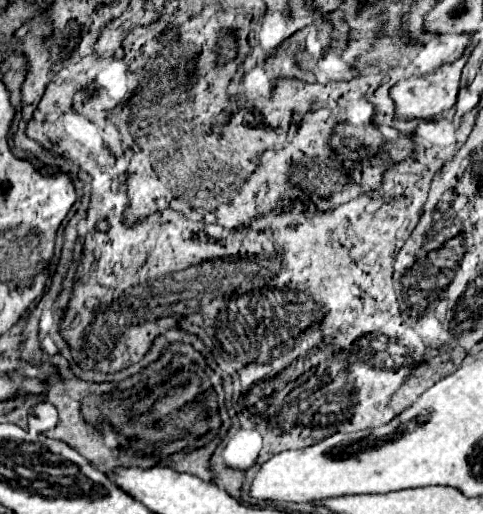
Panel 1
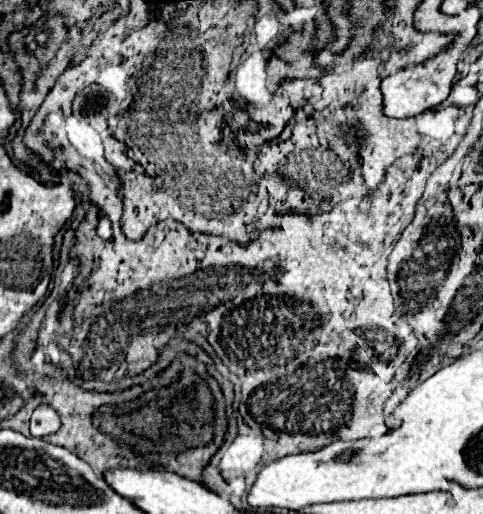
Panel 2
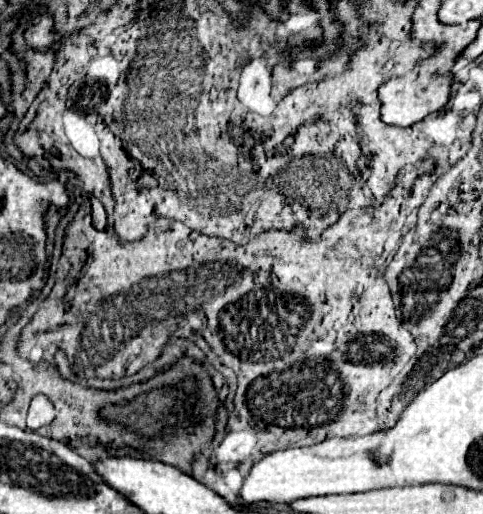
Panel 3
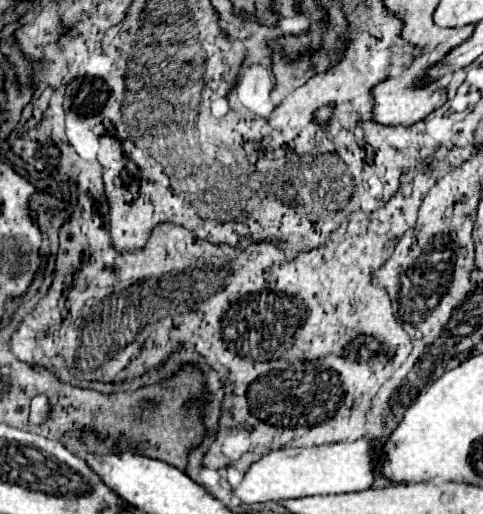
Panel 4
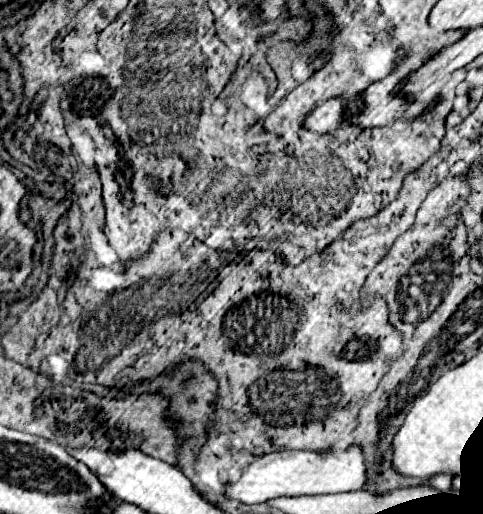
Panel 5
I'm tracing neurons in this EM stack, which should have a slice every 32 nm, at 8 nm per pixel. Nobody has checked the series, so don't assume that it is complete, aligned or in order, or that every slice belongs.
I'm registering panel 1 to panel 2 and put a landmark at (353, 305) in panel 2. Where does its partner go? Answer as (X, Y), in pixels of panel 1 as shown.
(356, 311)

